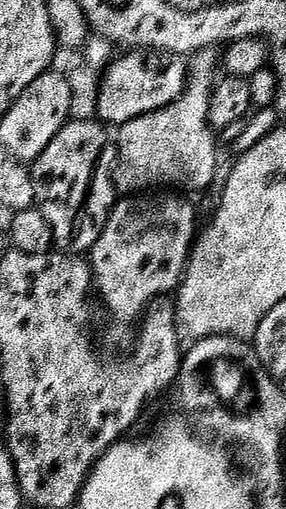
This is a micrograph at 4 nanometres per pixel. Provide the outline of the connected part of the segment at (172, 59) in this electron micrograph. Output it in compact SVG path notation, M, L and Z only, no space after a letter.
M128 50L123 54L103 69L100 93L96 96L96 112L101 116L97 117L108 126L128 124L134 117L146 118L151 112L161 112L184 95L190 80L185 61L169 52Z

